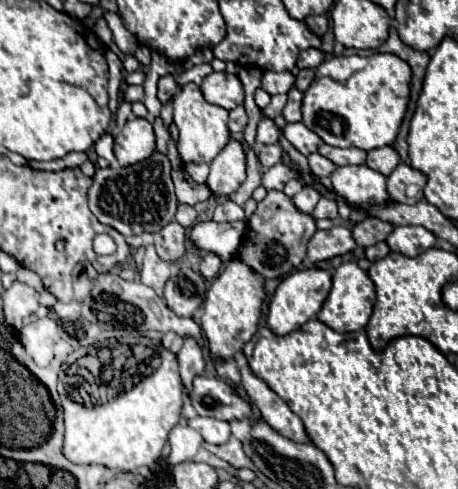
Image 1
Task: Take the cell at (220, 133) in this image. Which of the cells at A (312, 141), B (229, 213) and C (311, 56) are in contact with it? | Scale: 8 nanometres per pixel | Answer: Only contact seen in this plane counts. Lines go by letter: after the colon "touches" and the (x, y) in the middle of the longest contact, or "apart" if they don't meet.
A: apart
B: apart
C: apart

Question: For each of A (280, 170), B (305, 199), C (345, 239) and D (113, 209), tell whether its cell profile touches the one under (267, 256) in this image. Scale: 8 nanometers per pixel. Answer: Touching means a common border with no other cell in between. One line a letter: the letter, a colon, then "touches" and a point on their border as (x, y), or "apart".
A: touches (275, 189)
B: touches (298, 208)
C: touches (307, 243)
D: apart

